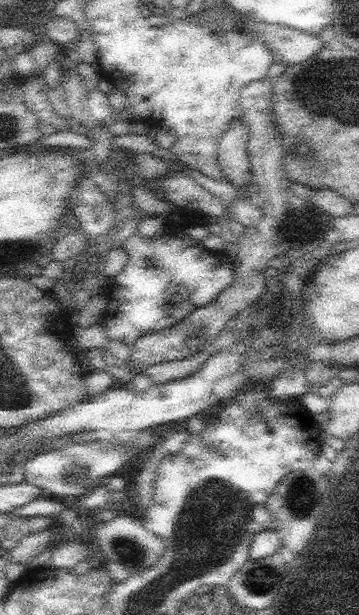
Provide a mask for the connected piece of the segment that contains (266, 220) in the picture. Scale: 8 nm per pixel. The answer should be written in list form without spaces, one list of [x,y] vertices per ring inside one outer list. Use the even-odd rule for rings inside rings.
[[[259,79],[251,81],[241,89],[239,103],[243,107],[243,121],[247,123],[247,135],[249,135],[249,161],[251,161],[251,181],[257,187],[257,201],[263,209],[263,219],[255,227],[245,227],[245,233],[241,235],[239,251],[235,253],[233,269],[235,279],[233,283],[223,289],[223,293],[211,301],[205,307],[195,309],[185,319],[181,319],[177,325],[163,329],[159,333],[143,335],[135,341],[131,347],[131,357],[125,359],[129,363],[131,373],[141,375],[151,365],[169,363],[169,361],[181,361],[187,359],[203,349],[207,349],[225,329],[225,323],[233,319],[241,309],[257,301],[261,293],[265,293],[267,277],[263,271],[269,267],[269,261],[273,257],[283,255],[287,249],[301,249],[305,245],[305,239],[311,241],[311,231],[315,231],[315,241],[325,239],[325,233],[331,229],[333,217],[329,217],[319,205],[313,205],[307,199],[293,197],[289,191],[291,181],[285,175],[283,157],[285,149],[281,145],[281,131],[273,119],[273,79]]]

